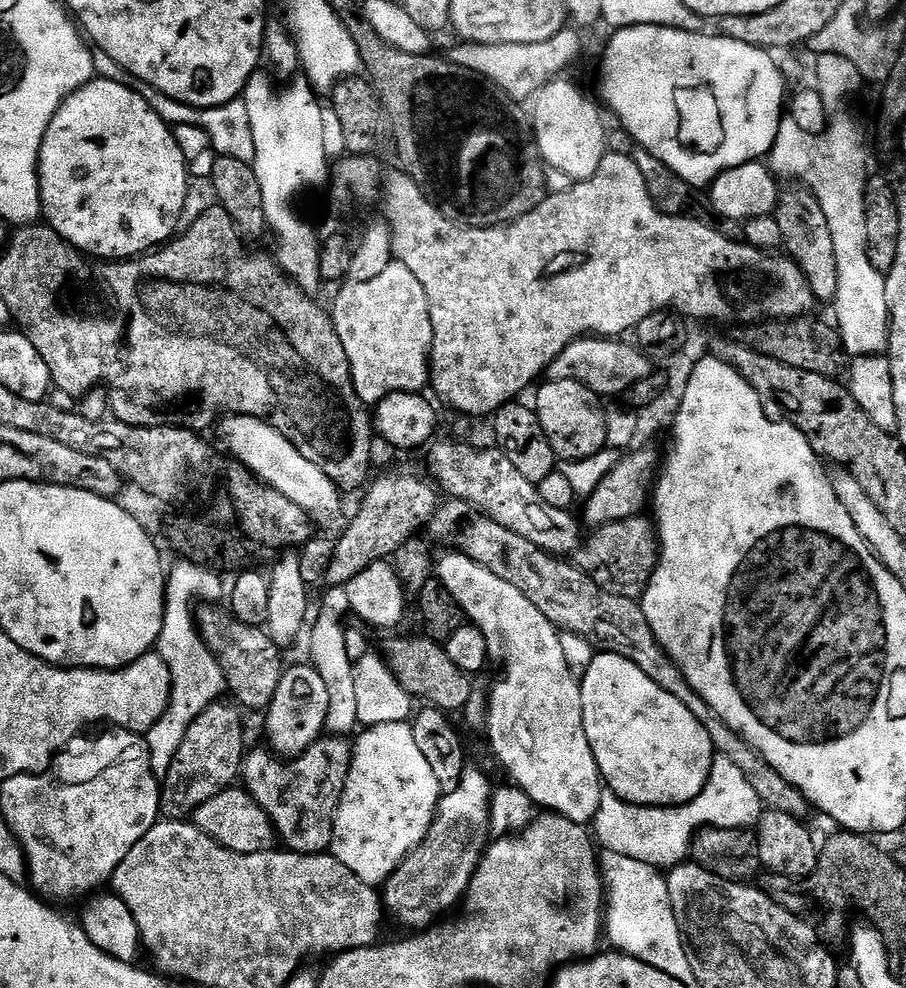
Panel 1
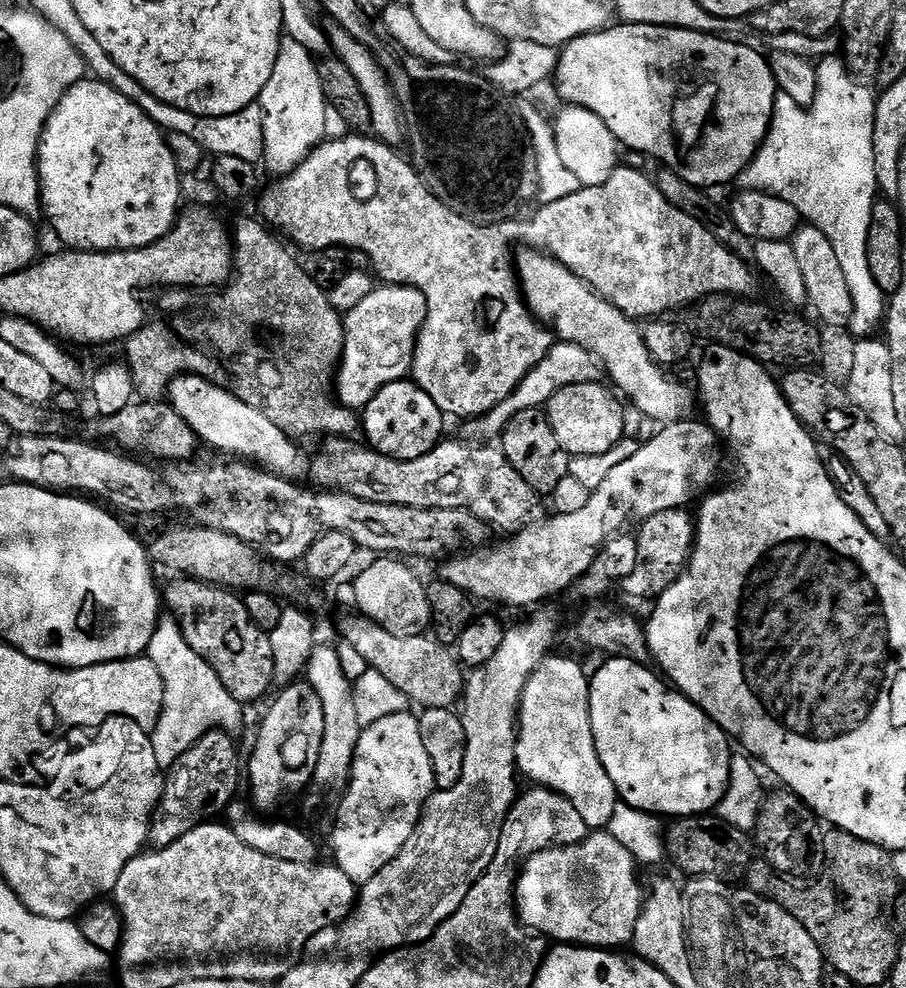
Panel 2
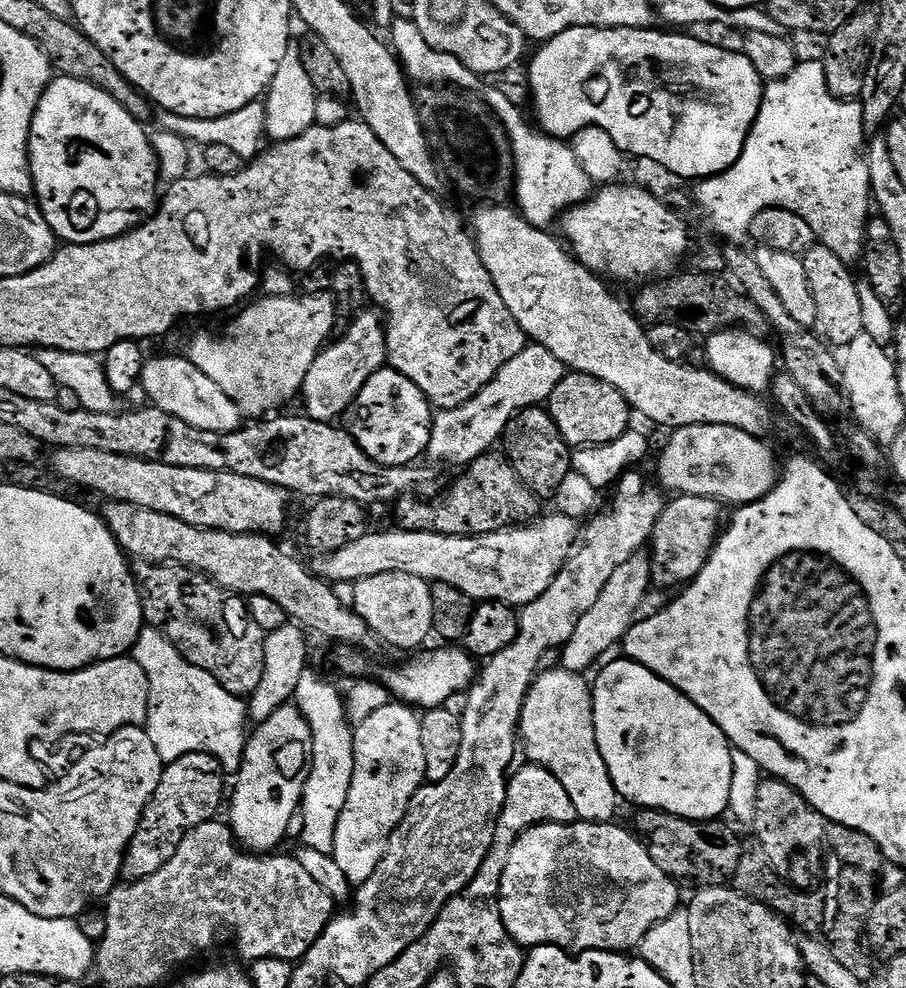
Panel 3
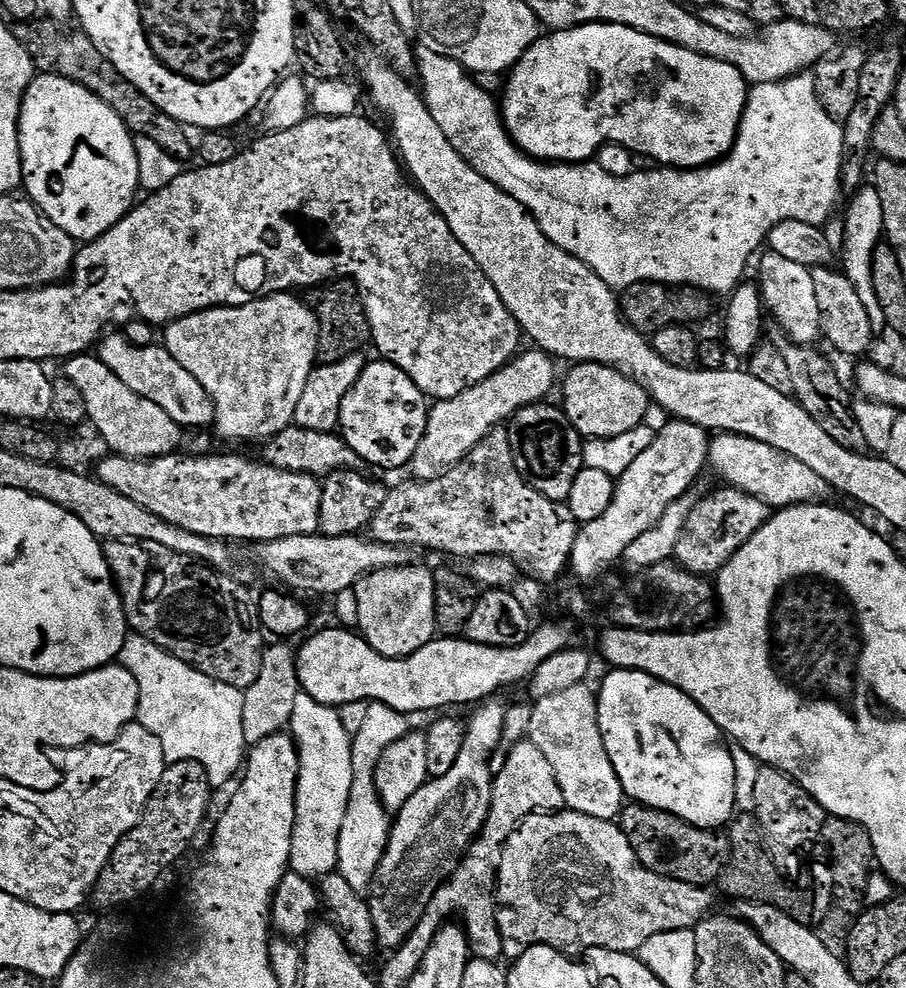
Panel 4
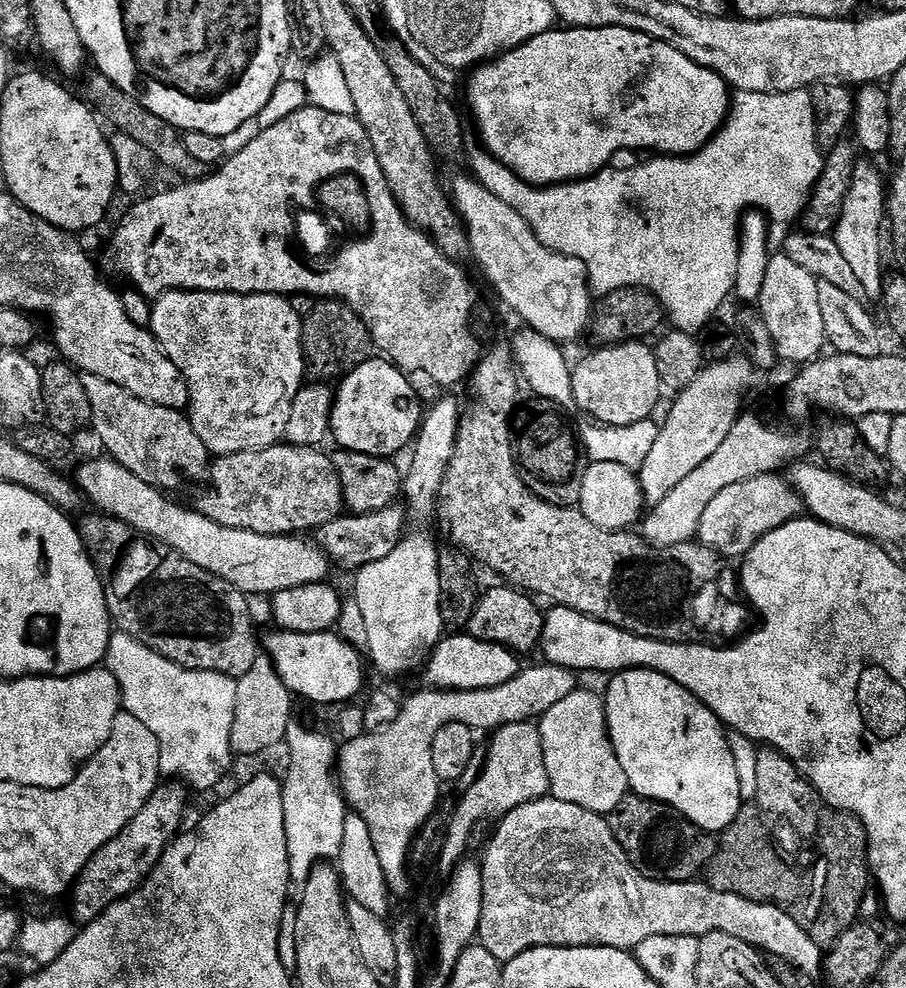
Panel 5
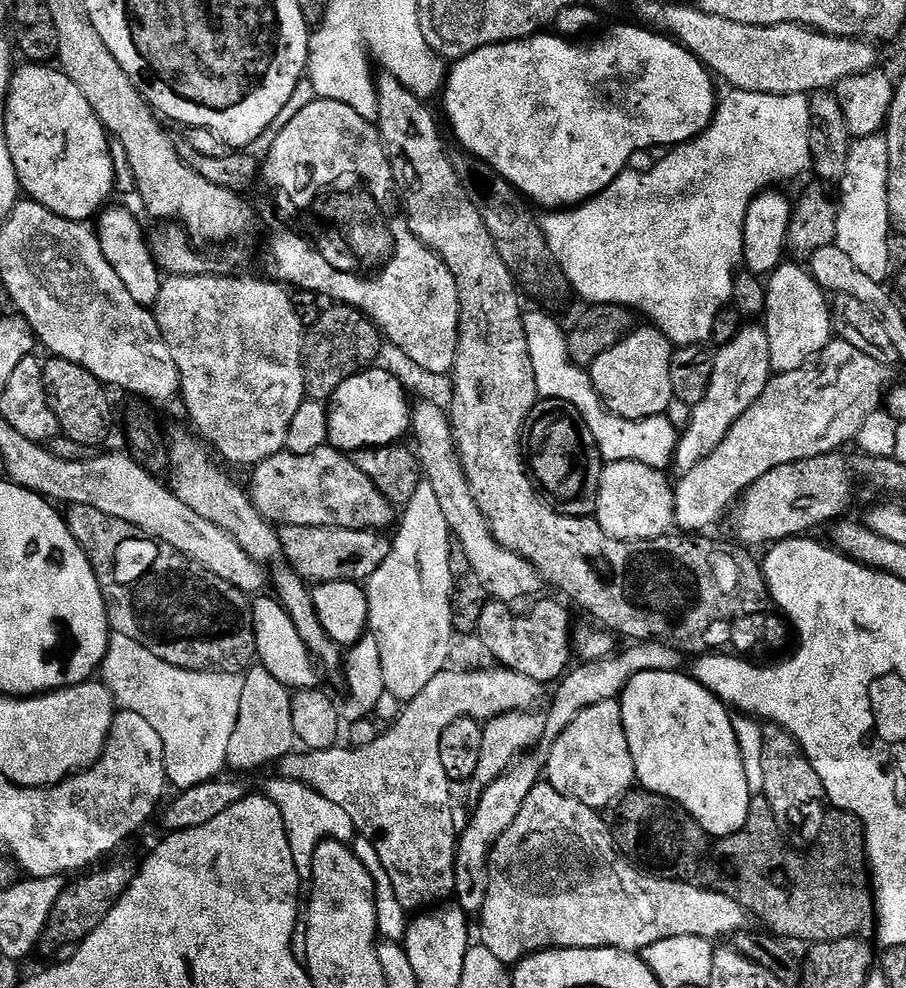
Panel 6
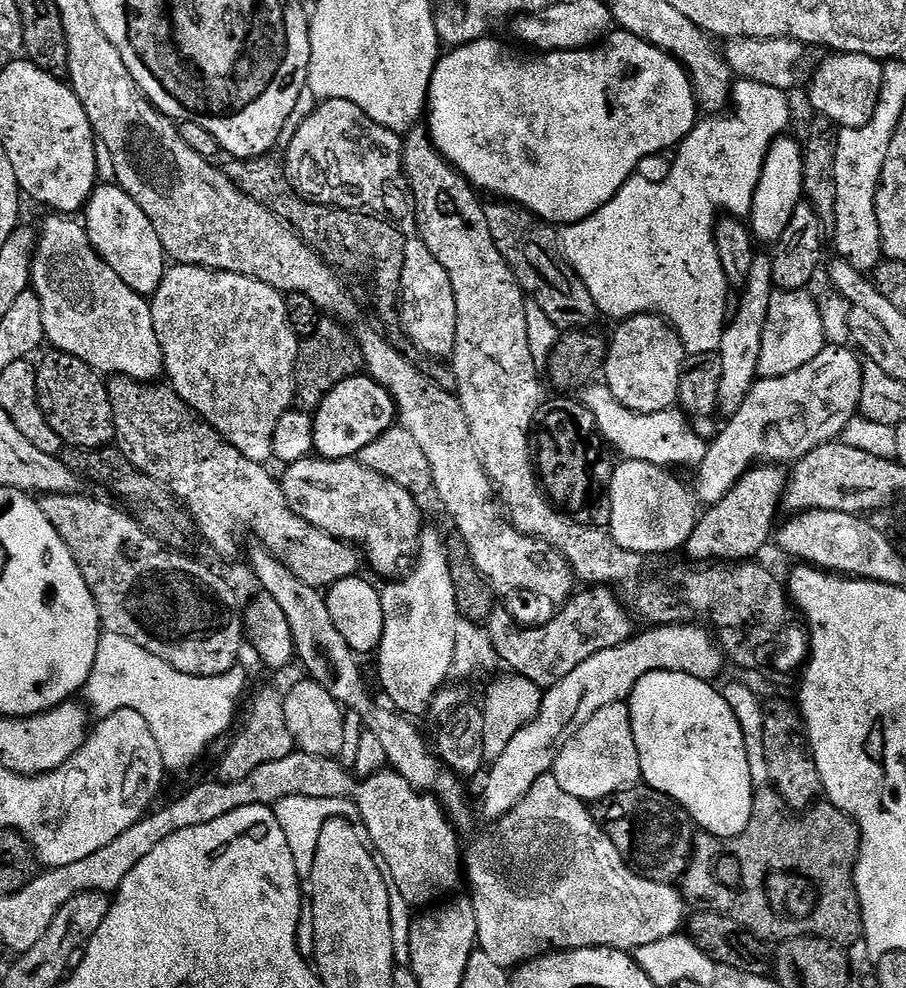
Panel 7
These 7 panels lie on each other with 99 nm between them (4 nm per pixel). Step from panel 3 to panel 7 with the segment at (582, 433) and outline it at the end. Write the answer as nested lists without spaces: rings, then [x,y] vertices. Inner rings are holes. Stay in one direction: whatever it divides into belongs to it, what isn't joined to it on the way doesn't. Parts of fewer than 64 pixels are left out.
[[[632,316],[629,320],[615,325],[616,333],[610,336],[608,357],[604,360],[602,373],[603,383],[626,406],[642,414],[654,414],[667,408],[677,407],[680,398],[680,379],[684,373],[686,353],[680,335],[673,330],[671,324],[660,316]]]

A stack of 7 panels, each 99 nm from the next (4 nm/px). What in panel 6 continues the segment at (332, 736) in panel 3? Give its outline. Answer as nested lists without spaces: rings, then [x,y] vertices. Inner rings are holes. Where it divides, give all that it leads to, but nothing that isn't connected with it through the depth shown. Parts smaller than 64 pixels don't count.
[[[275,779],[269,782],[266,795],[269,800],[274,801],[282,814],[290,850],[294,854],[294,866],[298,870],[301,881],[311,881],[314,850],[318,850],[318,846],[323,840],[351,841],[357,835],[356,827],[350,814],[346,814],[346,810],[342,810],[342,806],[334,806],[334,802],[330,802],[330,798],[322,798],[322,794],[310,790],[310,786],[293,780]]]

